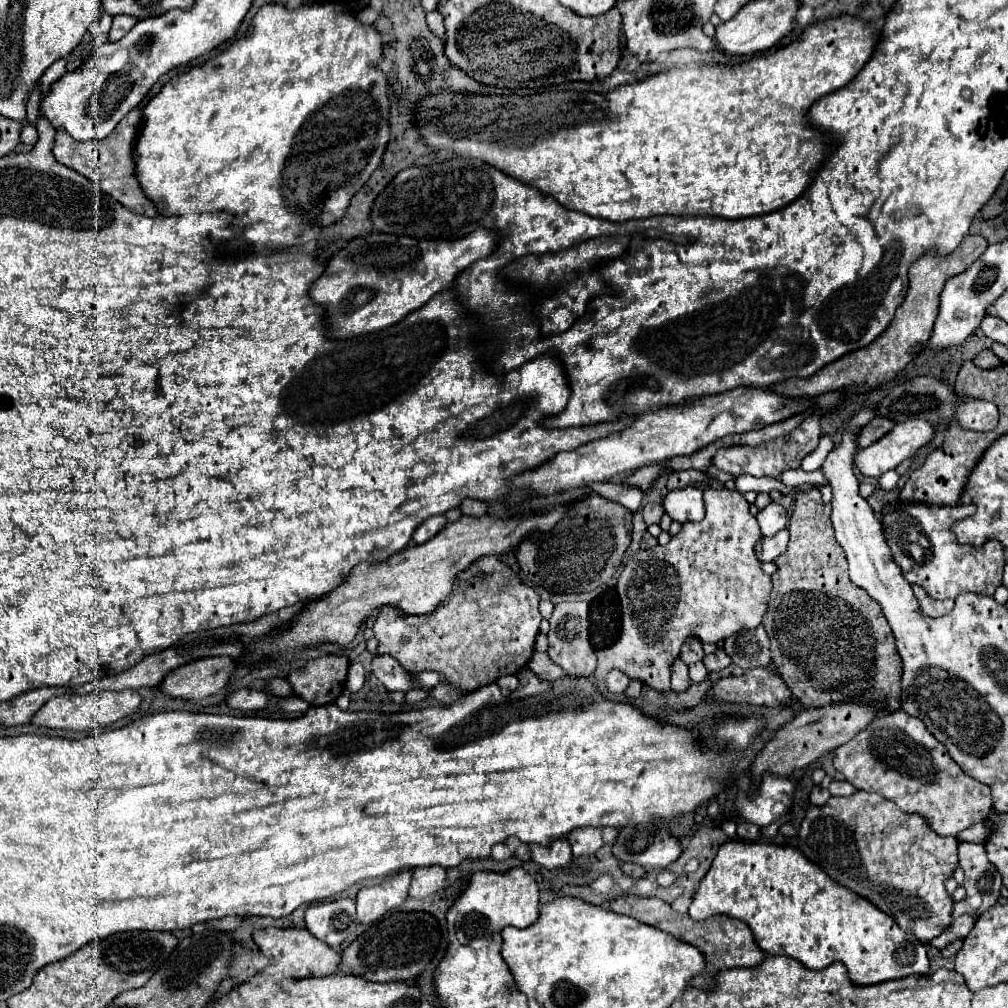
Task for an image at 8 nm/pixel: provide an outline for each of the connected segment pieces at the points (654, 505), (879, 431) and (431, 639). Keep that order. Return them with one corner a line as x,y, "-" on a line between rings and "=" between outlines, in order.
648,502
642,508
642,518
644,518
646,524
660,524
662,514
664,514
664,506
658,504
658,502
=
880,416
872,418
872,420
864,426
864,430
858,432
858,444
860,444
860,448
866,448
866,446
870,446
872,442
880,440
884,434
888,434
888,430
892,430
892,426
896,426
896,422
892,422
892,420
888,420
888,418
880,418
=
484,556
460,574
454,594
444,600
430,616
404,616
396,608
386,606
374,622
374,636
380,640
378,654
394,656
396,660
400,660
400,664
404,664
404,668
412,670
414,674
420,674
424,670
442,672
446,682
470,692
480,686
492,684
502,676
516,674
528,664
534,652
542,616
538,612
538,594
522,582
512,582
514,578
516,574
496,556

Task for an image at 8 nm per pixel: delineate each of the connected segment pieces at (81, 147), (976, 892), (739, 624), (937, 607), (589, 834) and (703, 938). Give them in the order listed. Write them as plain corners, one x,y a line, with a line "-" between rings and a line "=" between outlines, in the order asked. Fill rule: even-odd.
134,108
120,126
104,140
90,140
90,142
78,142
74,140
66,130
56,130
52,156
62,162
64,166
80,172
82,176
96,182
104,192
108,192
112,198
116,198
122,206
128,206
128,210
144,216
156,216
158,210
150,198
144,196
138,178
136,178
136,164
134,164
134,142
140,130
142,122
142,110
=
960,842
958,858
966,874
966,880
964,880
966,898
954,904
954,916
956,918
962,914
980,916
992,906
996,906
996,902
1000,900
1002,878
986,858
984,844
=
710,488
703,491
705,517
702,522
682,524
680,534
672,536
666,546
654,546
650,550
640,550
628,558
616,592
622,604
620,636
612,646
598,650
598,666
594,672
594,682
606,680
610,670
622,670
630,680
640,680
658,692
670,690
670,668
680,656
680,646
686,638
694,636
700,642
720,642
742,628
756,628
768,608
772,582
770,576
762,572
760,560
754,554
756,542
762,538
758,520
750,514
748,502
738,490
=
914,586
914,594
920,602
920,610
928,616
944,616
954,608
954,600
932,600
920,586
=
574,828
568,834
570,846
572,846
572,854
574,856
594,854
604,844
600,832
602,832
602,828
=
618,896
616,900
610,900
608,906
616,914
632,916
634,920
638,920
642,924
648,924
648,926
654,926
654,928
660,928
660,930
672,934
680,942
696,946
702,952
702,956
706,958
706,972
700,972
698,976
694,976
690,980
690,986
710,988
710,984
712,984
712,980
714,980
718,970
722,970
722,968
754,966
754,964
760,964
760,960
764,958
764,952
754,942
750,928
744,922
738,922
736,918
730,918
730,916
710,916
704,922
694,922
688,914
674,912
670,908
670,904
666,904
664,900
642,898
642,896

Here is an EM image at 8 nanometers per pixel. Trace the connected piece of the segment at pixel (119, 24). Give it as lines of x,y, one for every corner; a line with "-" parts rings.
116,16
110,28
110,42
118,42
122,36
126,36
126,32
136,24
136,20
132,16

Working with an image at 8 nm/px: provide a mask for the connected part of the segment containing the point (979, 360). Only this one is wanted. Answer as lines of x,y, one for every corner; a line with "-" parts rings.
990,348
984,350
984,352
980,352
974,360
976,360
976,366
980,366
980,368
984,368
984,370
990,370
992,366
998,366
998,364
1000,364
998,356
996,356

